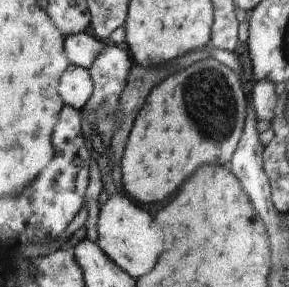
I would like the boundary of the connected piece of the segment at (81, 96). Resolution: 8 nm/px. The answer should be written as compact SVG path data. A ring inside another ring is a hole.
M69 65L59 85L64 103L80 112L94 90L89 70L76 65Z

